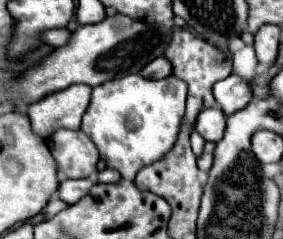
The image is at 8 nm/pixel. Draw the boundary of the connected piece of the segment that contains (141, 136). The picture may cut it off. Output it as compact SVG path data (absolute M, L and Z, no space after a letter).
M128 74L92 90L82 130L98 146L100 156L110 168L116 168L122 178L134 180L140 168L156 162L174 146L184 118L184 104L186 84L178 78L168 76L164 80L148 80L140 74Z

